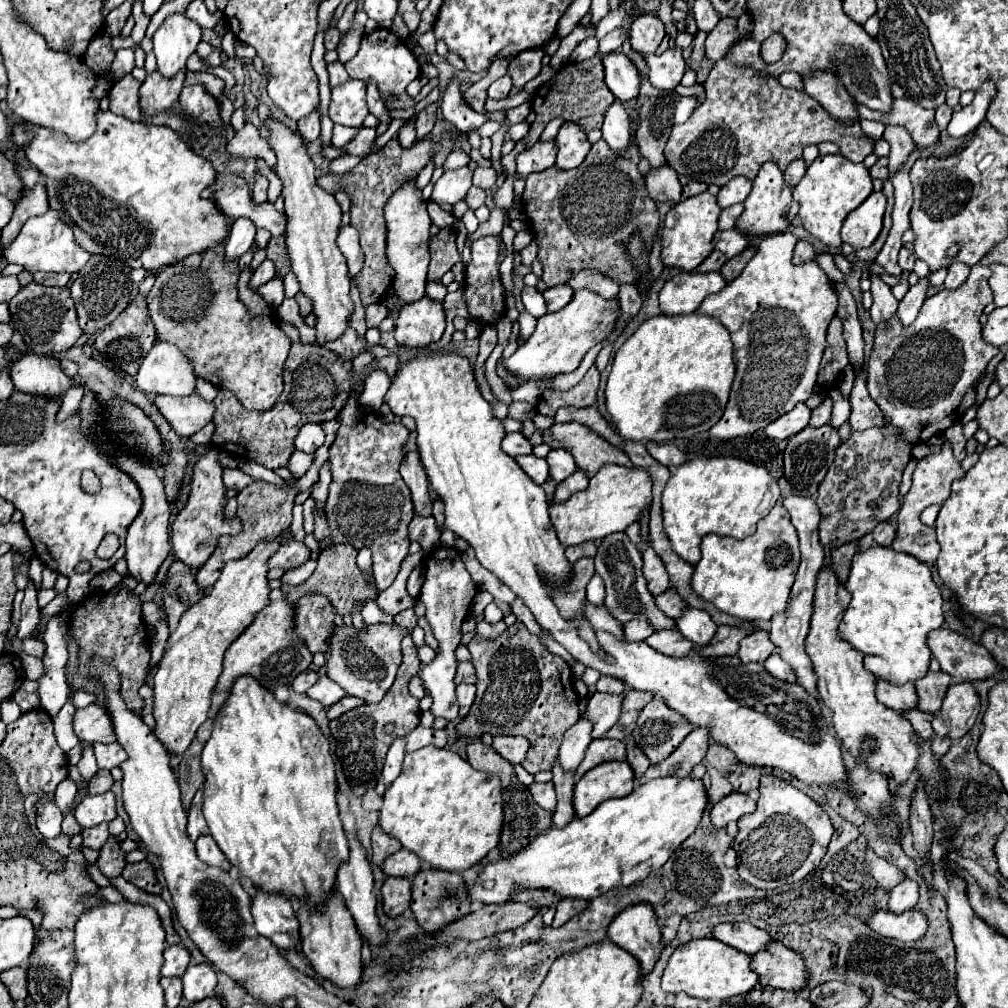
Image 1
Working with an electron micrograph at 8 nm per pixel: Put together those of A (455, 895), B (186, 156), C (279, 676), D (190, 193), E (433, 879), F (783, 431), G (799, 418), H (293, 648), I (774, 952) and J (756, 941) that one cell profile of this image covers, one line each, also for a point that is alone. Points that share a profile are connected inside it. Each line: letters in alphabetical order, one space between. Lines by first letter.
A E
B D
C H
F G
I
J

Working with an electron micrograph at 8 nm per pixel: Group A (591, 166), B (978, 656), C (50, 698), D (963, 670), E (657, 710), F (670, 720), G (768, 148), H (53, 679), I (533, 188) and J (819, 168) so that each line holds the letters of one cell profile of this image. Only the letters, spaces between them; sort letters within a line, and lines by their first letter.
A I
B D
C H
E F
G
J

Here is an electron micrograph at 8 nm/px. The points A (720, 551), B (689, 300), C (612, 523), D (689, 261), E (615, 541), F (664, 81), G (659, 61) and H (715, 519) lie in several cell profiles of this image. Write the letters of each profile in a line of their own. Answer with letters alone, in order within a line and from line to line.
A
B
C
D
E
F G
H

